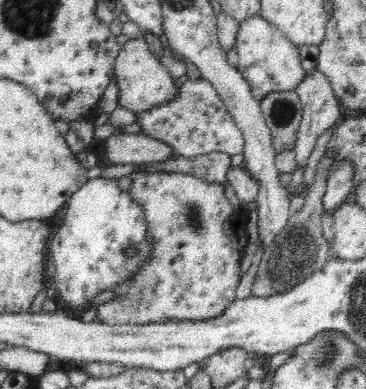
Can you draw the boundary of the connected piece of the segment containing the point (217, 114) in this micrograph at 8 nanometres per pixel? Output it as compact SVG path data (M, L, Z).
M205 78L183 80L175 100L137 114L136 123L141 126L141 135L163 141L185 158L221 151L229 156L244 150L243 133L237 128L224 102L220 99L211 82Z

